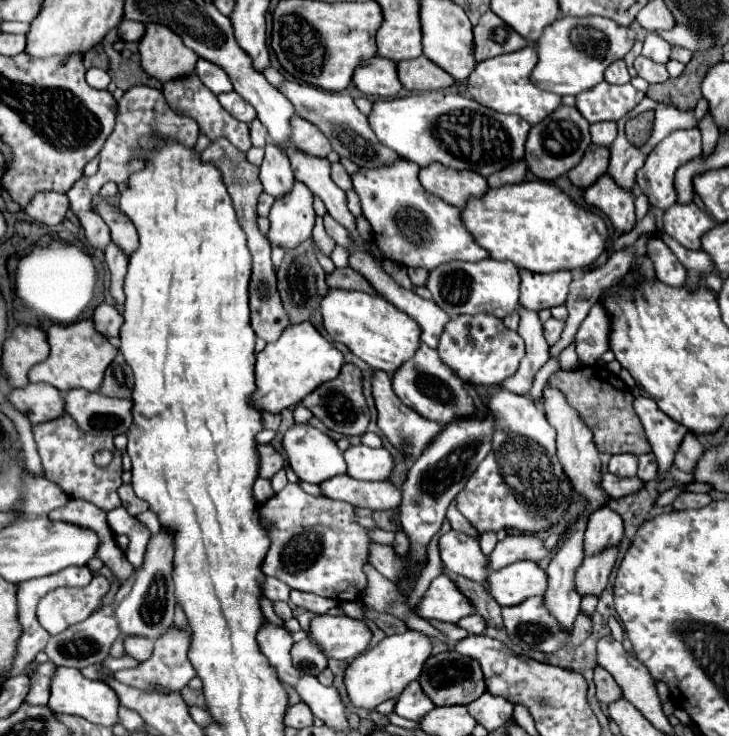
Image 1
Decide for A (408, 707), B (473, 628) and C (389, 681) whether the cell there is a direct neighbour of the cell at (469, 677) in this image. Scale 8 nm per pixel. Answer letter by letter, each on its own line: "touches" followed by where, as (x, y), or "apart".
A: touches (425, 693)
B: apart
C: touches (422, 667)

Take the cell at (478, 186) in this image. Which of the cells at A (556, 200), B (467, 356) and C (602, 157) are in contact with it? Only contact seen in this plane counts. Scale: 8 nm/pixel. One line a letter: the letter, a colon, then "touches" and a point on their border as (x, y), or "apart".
A: touches (475, 197)
B: apart
C: apart

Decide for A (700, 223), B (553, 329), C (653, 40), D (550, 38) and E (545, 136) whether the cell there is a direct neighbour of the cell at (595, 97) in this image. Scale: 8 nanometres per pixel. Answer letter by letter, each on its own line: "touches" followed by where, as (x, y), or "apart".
A: apart
B: apart
C: apart
D: touches (590, 88)
E: touches (581, 115)

